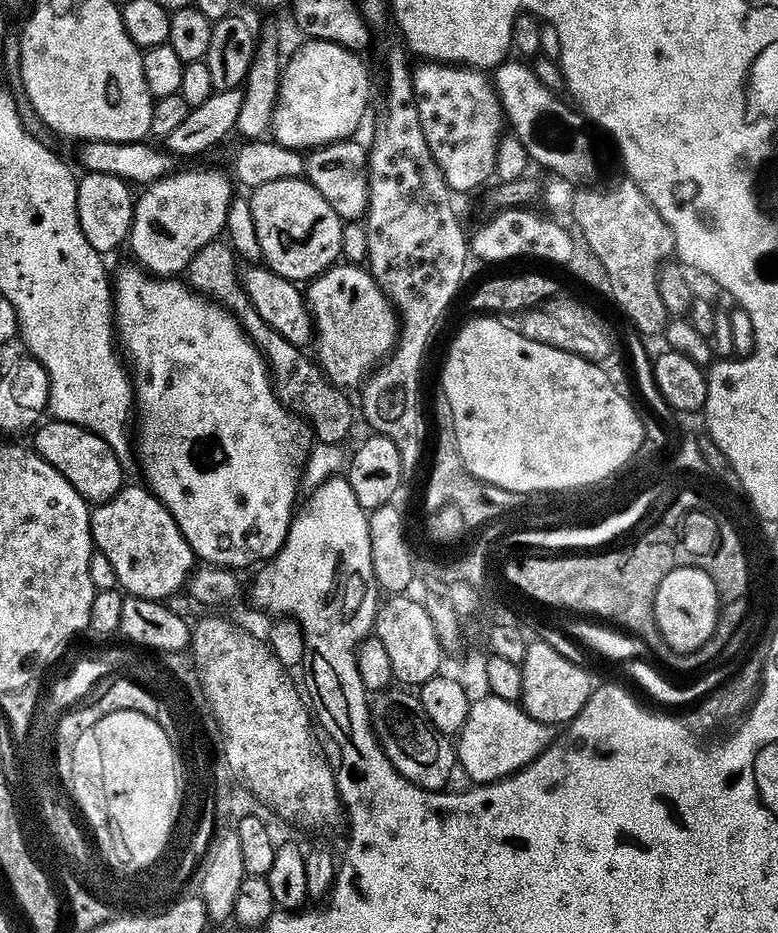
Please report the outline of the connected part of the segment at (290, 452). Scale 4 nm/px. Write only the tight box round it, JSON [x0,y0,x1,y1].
[114,266,314,568]

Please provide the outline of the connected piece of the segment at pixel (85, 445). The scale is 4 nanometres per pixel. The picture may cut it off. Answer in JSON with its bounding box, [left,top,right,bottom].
[34,419,125,505]

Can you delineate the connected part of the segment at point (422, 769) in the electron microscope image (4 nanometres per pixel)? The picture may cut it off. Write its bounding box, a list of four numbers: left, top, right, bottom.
[371,686,458,792]

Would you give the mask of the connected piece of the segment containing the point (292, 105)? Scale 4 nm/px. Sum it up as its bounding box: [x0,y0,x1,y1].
[271,39,372,150]

